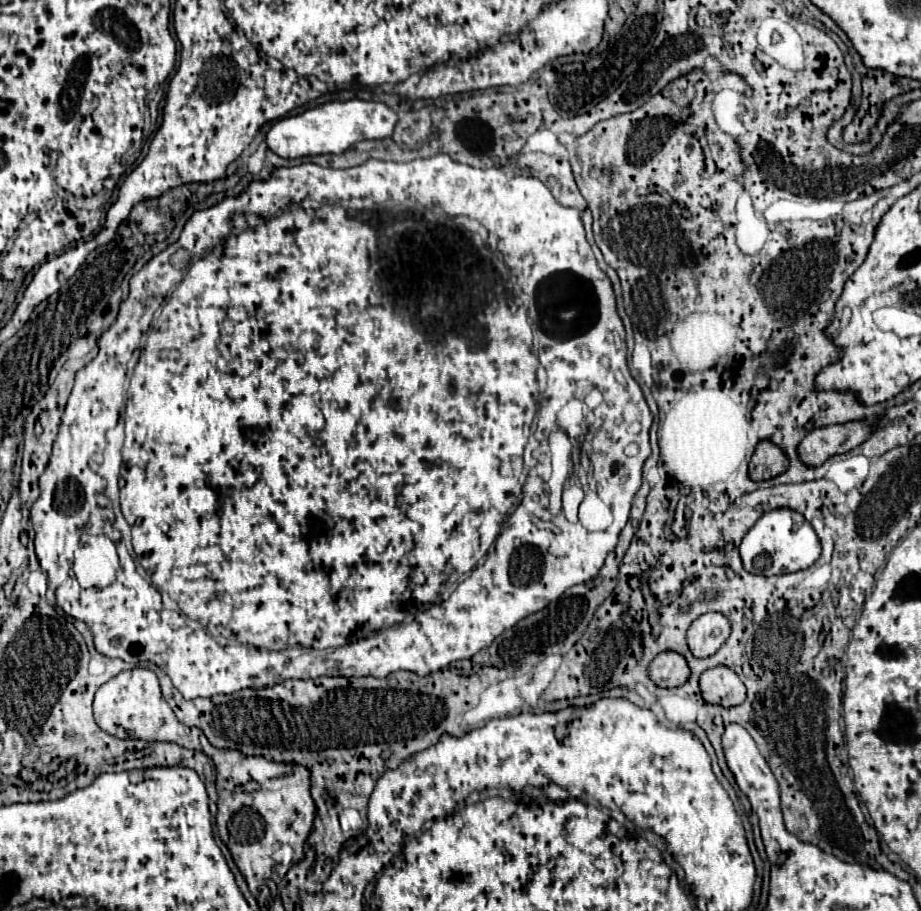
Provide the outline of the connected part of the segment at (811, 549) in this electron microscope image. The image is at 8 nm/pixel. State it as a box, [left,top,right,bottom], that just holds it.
[739,507,821,577]

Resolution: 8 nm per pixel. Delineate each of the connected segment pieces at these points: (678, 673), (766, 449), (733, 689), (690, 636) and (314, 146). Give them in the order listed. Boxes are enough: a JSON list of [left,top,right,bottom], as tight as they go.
[[649,651,689,687],[749,439,789,481],[699,665,745,707],[687,613,731,657],[265,101,397,159]]

